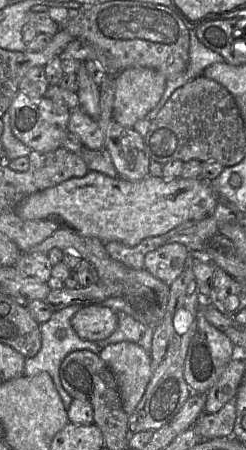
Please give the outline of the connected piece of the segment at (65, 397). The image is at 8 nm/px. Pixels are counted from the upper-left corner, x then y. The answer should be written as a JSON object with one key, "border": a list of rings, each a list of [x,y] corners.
{"border":[[[72,305],[62,310],[55,311],[47,322],[42,323],[40,325],[41,349],[36,356],[26,358],[25,360],[24,375],[31,377],[41,372],[47,372],[51,376],[66,410],[70,408],[73,397],[63,388],[60,380],[60,366],[63,360],[68,354],[74,351],[89,350],[97,355],[101,352],[95,342],[81,339],[71,325],[73,316],[83,306],[86,305]]]}

